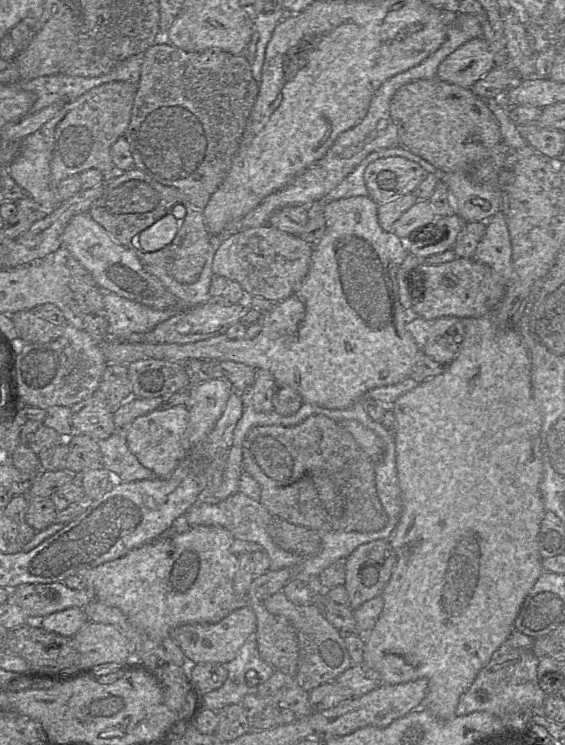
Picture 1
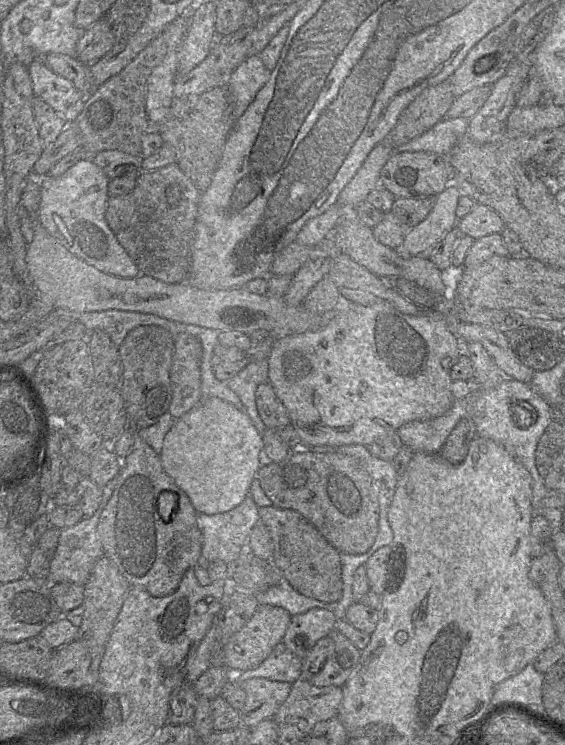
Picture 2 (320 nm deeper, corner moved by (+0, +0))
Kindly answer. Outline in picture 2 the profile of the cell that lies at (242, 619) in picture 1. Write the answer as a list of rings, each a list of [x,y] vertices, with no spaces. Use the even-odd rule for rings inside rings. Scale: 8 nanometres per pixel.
[[[260,605],[251,619],[224,646],[224,668],[231,673],[242,673],[257,668],[283,641],[292,615],[282,607]]]

